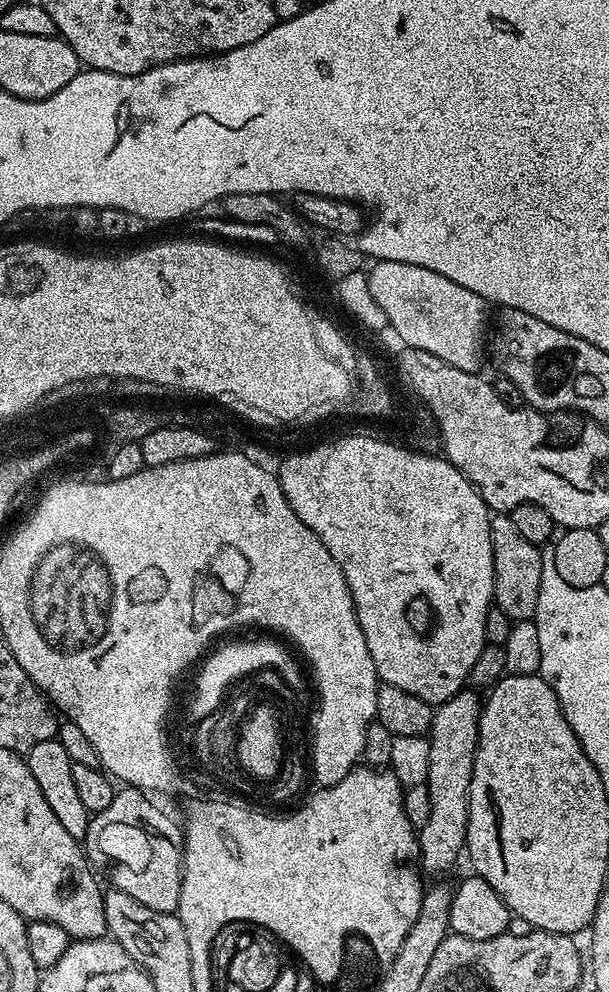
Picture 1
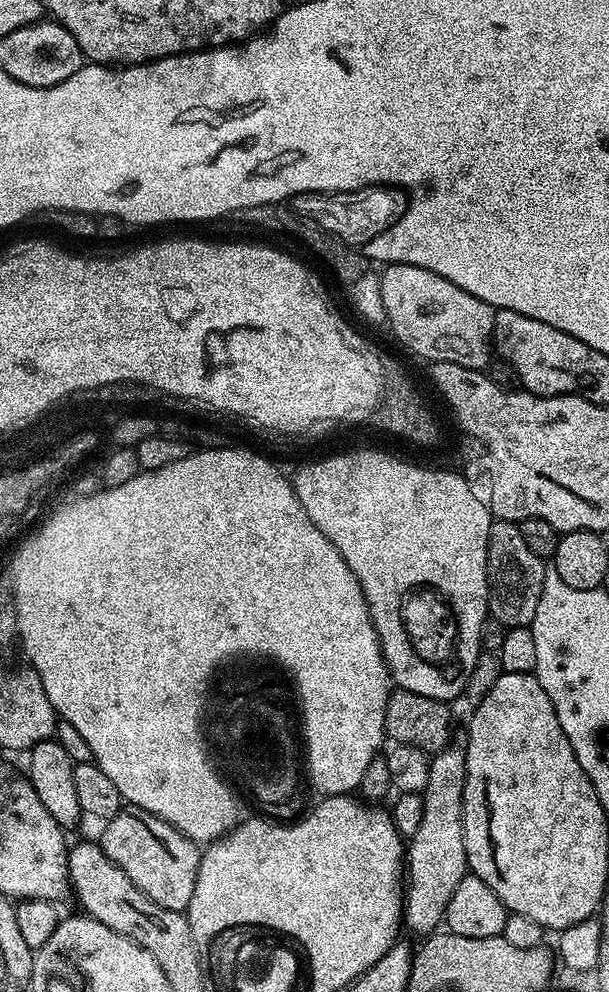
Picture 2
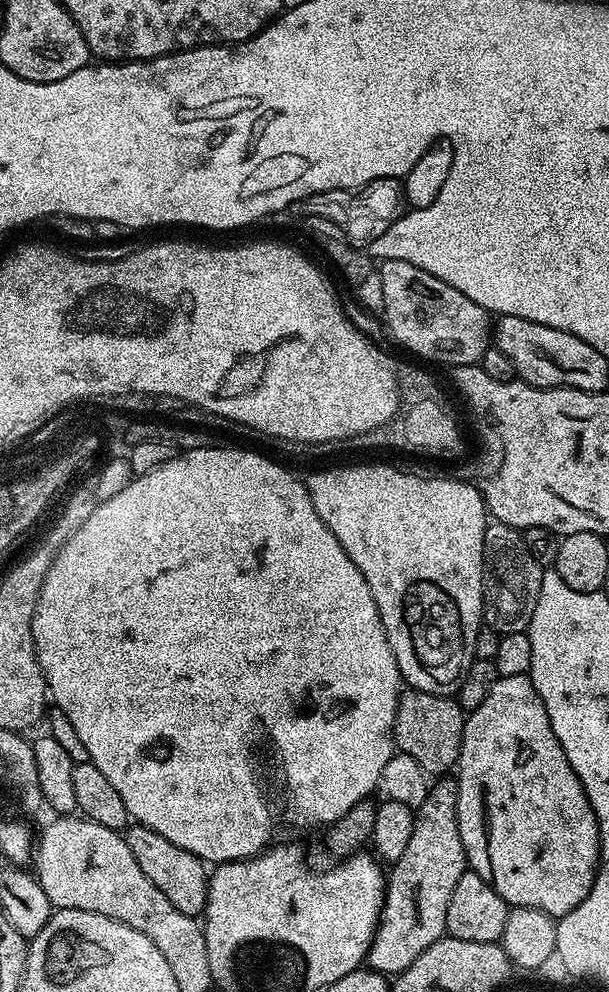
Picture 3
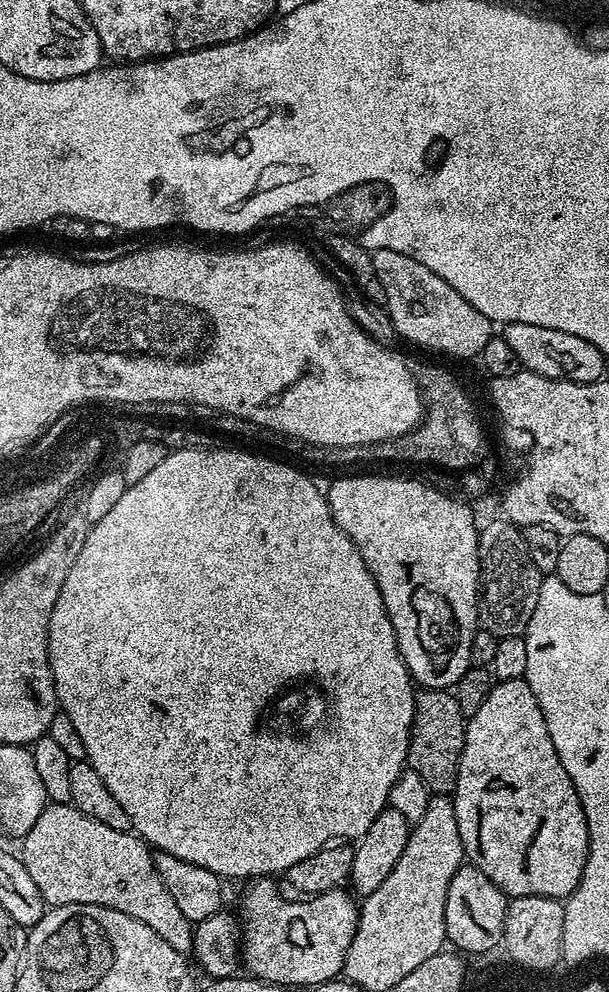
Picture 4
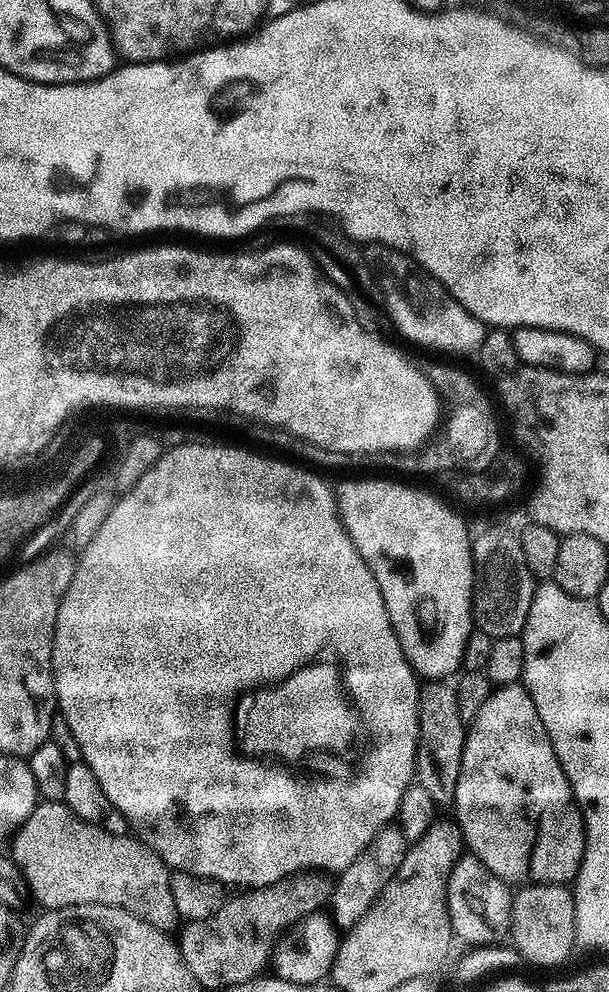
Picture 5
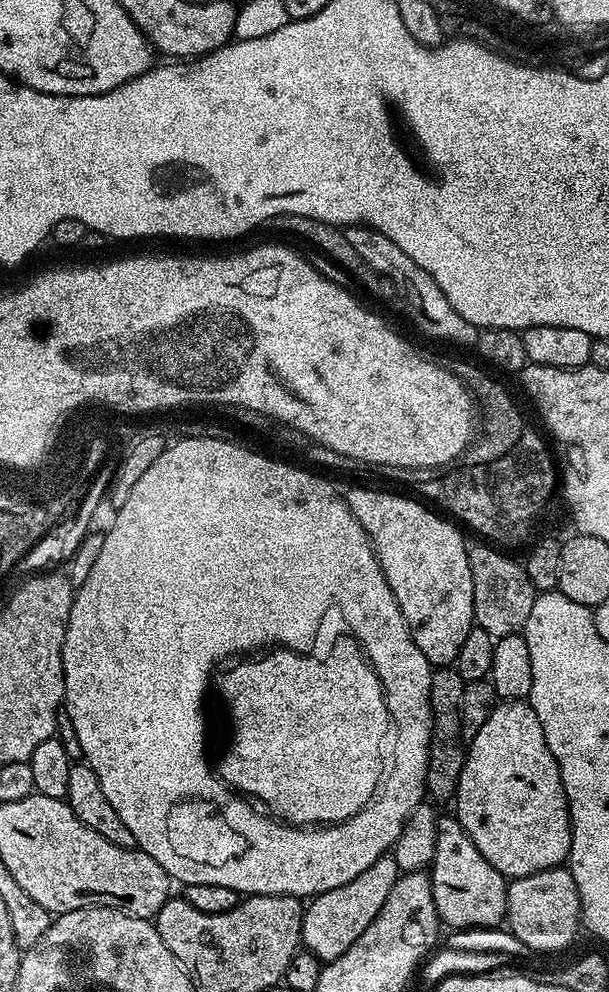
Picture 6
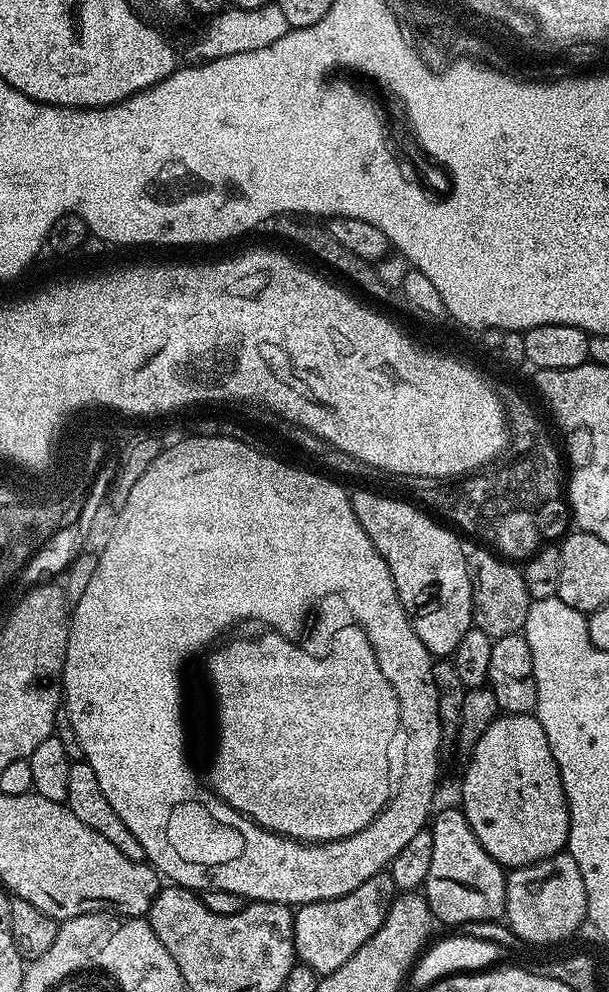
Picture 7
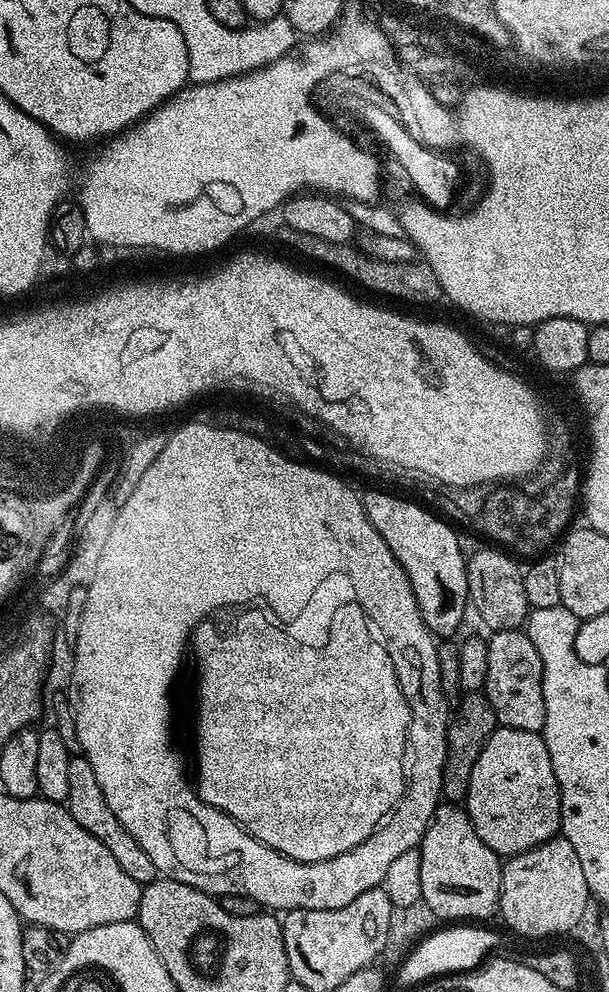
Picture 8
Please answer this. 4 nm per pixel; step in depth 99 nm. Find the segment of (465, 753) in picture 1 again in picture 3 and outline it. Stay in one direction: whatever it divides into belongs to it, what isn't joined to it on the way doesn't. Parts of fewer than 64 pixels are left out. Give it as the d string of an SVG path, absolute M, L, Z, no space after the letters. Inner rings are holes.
M440 778L429 787L426 802L415 809L414 834L402 858L391 865L384 885L384 909L380 912L380 925L368 951L367 967L373 972L399 974L405 972L434 942L446 932L446 906L450 894L458 886L458 878L466 871L468 855L464 853L458 830L458 783L452 778Z

